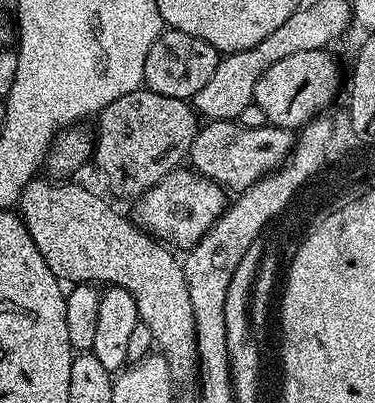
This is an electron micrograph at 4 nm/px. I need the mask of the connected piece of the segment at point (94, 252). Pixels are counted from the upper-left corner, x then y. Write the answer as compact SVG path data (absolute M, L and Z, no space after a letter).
M42 176L34 177L21 193L19 203L19 213L21 215L21 223L27 228L27 232L31 236L31 240L35 240L35 248L39 248L39 256L43 256L43 260L47 260L47 268L51 268L51 272L57 279L65 284L108 284L109 286L118 286L127 292L131 292L131 296L135 300L135 308L137 309L137 317L151 332L153 337L153 345L160 353L165 355L167 364L171 368L174 379L181 380L194 373L197 369L197 341L195 340L195 312L191 312L191 292L187 288L187 280L185 279L185 267L172 254L174 251L170 249L164 241L158 240L154 235L144 231L137 225L136 221L124 218L119 211L113 206L108 206L103 199L97 194L92 194L85 186L80 186L77 182L65 182L69 180L57 180L61 182L48 182Z

